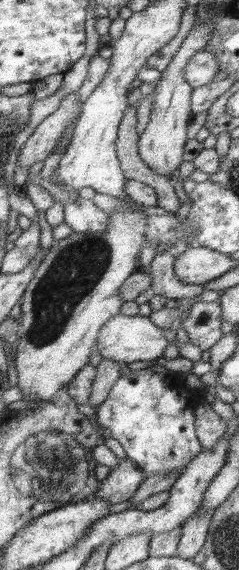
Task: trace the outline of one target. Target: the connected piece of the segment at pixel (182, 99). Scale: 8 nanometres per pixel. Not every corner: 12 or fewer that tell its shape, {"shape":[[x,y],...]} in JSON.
{"shape":[[213,21],[192,27],[154,87],[142,161],[171,179],[193,118],[184,69]]}

